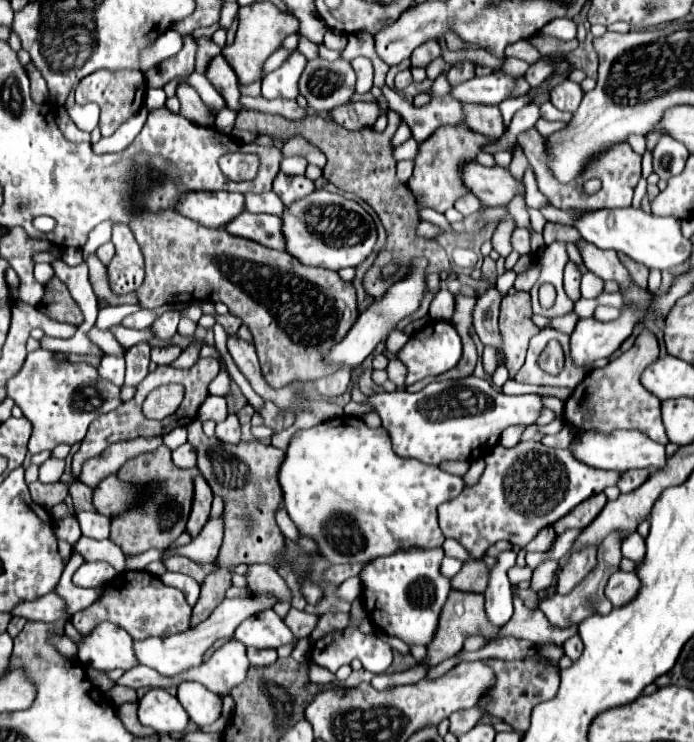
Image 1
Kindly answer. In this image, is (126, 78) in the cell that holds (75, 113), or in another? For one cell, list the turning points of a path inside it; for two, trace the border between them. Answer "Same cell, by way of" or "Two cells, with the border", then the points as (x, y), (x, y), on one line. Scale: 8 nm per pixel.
Two cells, with the border (75, 104), (84, 105), (87, 103), (96, 103), (99, 106), (100, 121), (98, 124), (98, 128)

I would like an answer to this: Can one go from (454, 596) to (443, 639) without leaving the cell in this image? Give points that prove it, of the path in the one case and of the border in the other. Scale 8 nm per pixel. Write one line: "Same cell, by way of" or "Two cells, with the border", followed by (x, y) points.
Same cell, by way of (445, 628)

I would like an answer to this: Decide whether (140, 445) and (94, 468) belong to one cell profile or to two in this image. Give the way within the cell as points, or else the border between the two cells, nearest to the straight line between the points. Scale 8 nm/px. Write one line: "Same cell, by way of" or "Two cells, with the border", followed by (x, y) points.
Same cell, by way of (117, 458)

